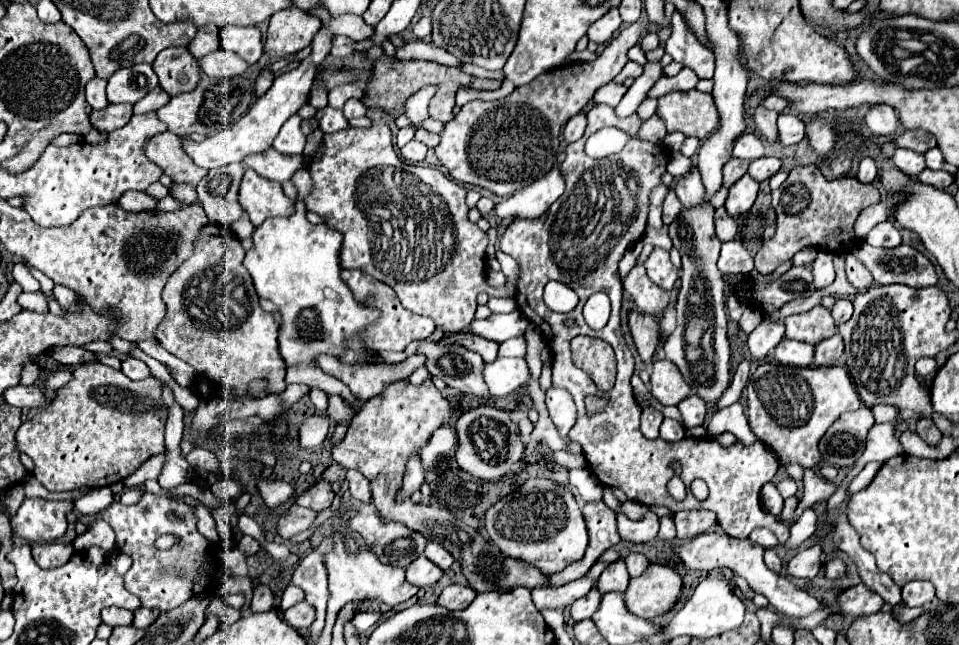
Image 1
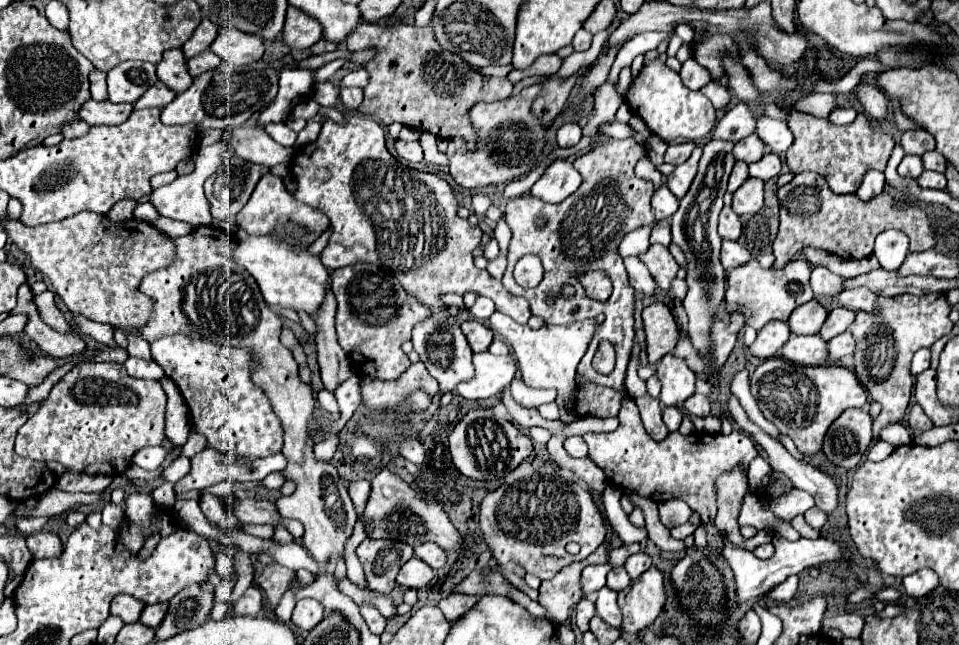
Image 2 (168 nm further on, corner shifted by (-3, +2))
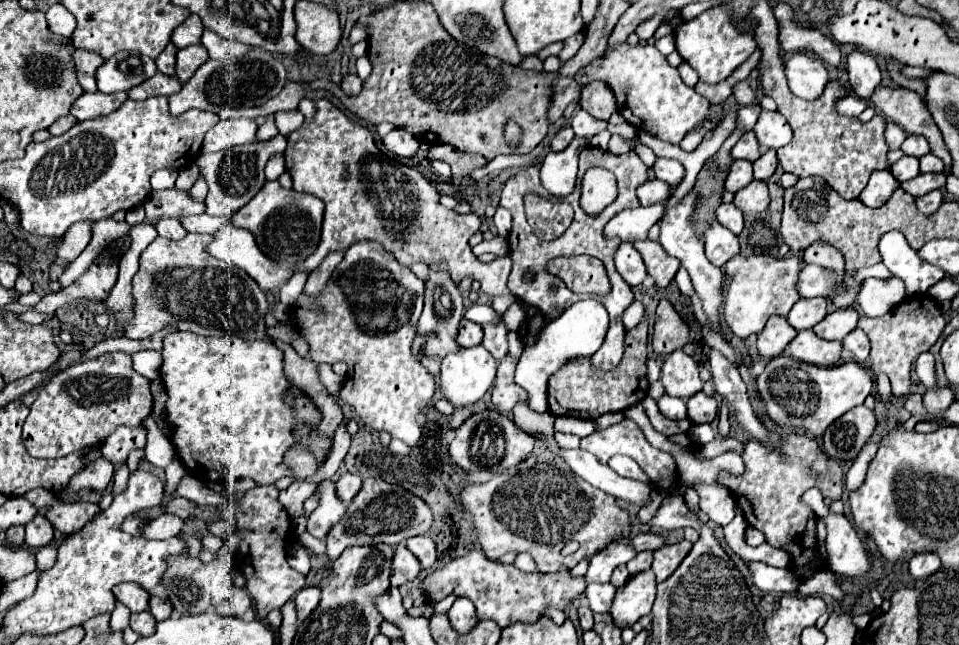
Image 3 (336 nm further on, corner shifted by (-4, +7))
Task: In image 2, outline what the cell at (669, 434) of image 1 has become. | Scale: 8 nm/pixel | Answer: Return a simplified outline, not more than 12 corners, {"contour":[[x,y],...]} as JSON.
{"contour":[[679,407],[663,409],[663,423],[677,431],[683,419]]}

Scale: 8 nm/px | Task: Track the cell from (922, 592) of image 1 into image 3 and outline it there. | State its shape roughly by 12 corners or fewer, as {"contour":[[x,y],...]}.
{"contour":[[932,552],[910,560],[914,578],[928,578],[940,570],[940,558]]}

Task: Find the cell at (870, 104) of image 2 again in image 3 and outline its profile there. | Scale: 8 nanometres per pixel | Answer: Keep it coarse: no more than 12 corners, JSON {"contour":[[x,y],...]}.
{"contour":[[870,54],[846,58],[852,92],[870,98],[880,84],[880,68]]}

